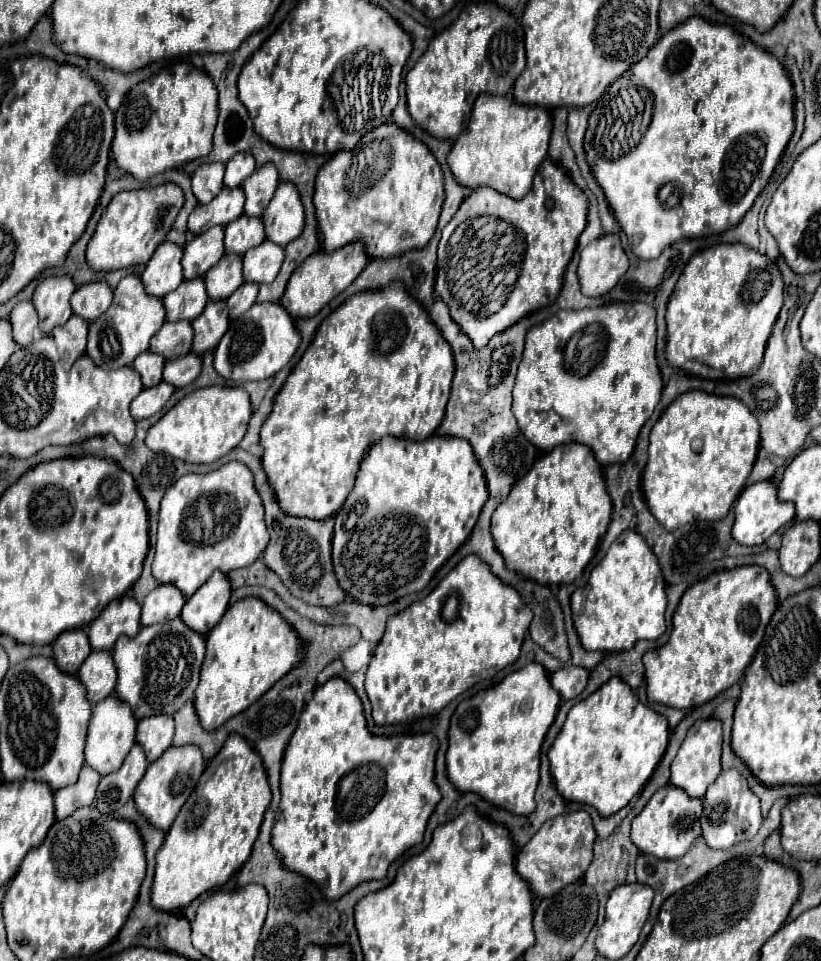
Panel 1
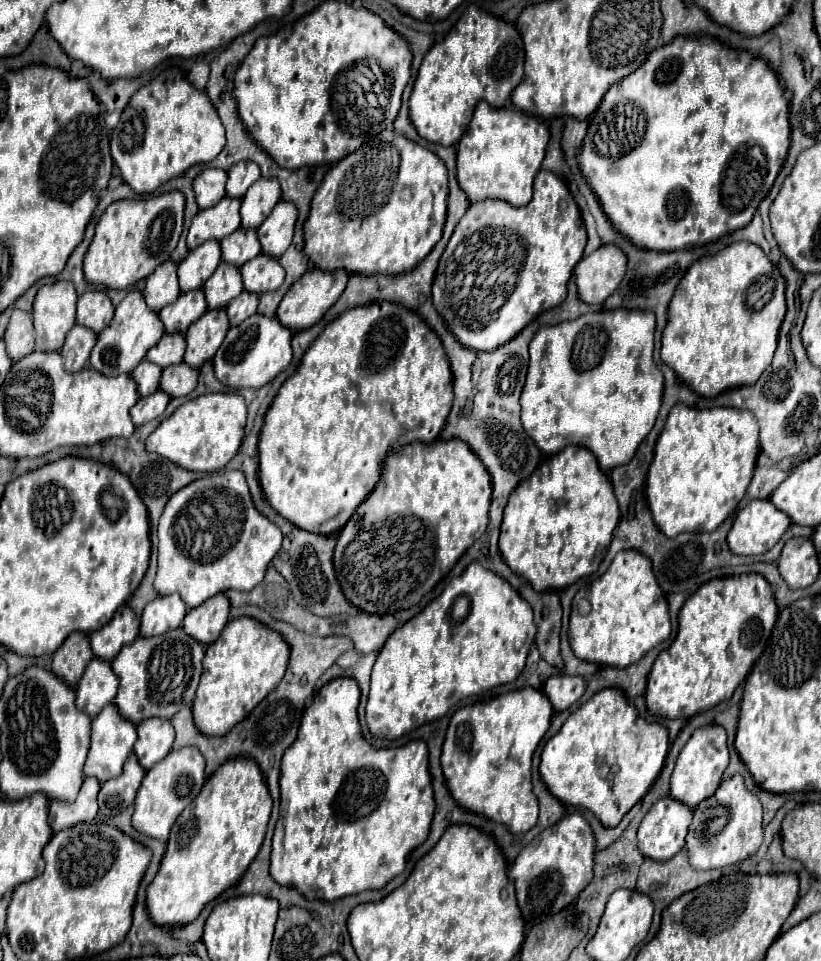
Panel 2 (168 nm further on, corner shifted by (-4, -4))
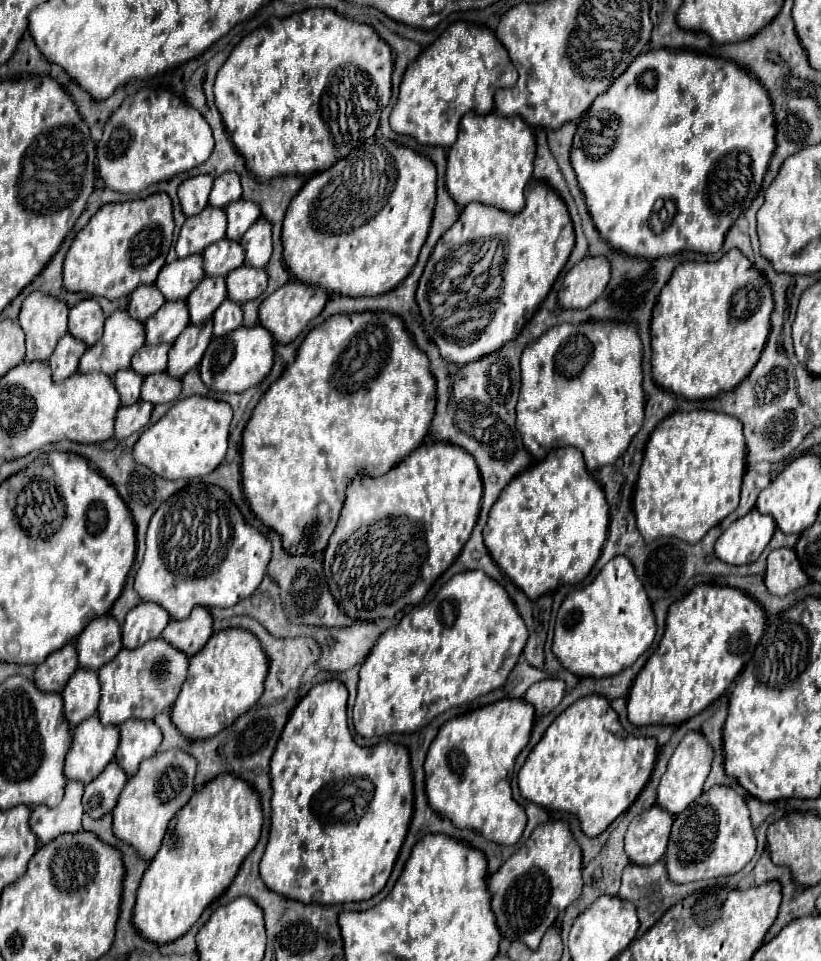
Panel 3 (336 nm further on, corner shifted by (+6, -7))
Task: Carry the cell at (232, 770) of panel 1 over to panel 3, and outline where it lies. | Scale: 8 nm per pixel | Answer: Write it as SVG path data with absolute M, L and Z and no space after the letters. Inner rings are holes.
M220 774L220 778L206 782L174 816L160 850L144 872L136 892L134 928L146 940L158 944L186 934L204 908L232 884L240 864L258 844L260 828L260 794L246 780L234 778L234 774Z

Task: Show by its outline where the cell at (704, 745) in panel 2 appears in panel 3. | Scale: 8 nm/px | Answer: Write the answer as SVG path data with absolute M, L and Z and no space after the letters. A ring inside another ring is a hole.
M686 732L686 736L676 746L676 750L668 762L668 768L660 780L656 802L660 806L664 806L672 816L680 814L686 806L690 806L702 794L702 786L710 774L712 758L714 758L714 752L712 752L710 742L706 742L706 736L702 732Z

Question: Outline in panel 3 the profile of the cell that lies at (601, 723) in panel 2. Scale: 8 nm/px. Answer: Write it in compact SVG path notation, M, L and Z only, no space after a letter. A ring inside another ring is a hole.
M590 694L576 700L548 726L542 740L528 754L524 766L518 772L518 788L524 798L546 810L564 810L576 814L582 832L586 836L598 836L608 828L612 820L616 820L630 808L630 804L646 786L656 762L656 748L656 738L628 734L620 726L618 714L610 706L610 702L600 694Z

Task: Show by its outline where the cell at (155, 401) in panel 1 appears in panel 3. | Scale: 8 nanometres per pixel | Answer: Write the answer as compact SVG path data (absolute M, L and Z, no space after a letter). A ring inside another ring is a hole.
M138 400L138 402L130 404L130 406L120 406L120 410L116 414L114 438L122 440L122 438L128 438L132 432L142 430L150 420L152 408L154 406L150 402L144 402L144 400Z

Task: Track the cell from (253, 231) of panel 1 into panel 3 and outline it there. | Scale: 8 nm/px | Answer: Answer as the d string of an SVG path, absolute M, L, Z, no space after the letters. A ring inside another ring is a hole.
M228 238L210 244L202 256L208 276L228 276L232 270L244 264L240 242L228 242Z

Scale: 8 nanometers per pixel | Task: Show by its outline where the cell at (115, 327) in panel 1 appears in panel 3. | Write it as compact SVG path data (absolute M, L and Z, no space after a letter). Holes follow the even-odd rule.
M116 310L106 318L104 324L104 334L102 338L90 346L84 356L80 358L80 372L104 372L108 376L114 376L118 370L130 368L130 358L134 356L134 352L138 348L142 348L146 342L146 332L144 332L144 324L130 318L130 314L126 310Z

